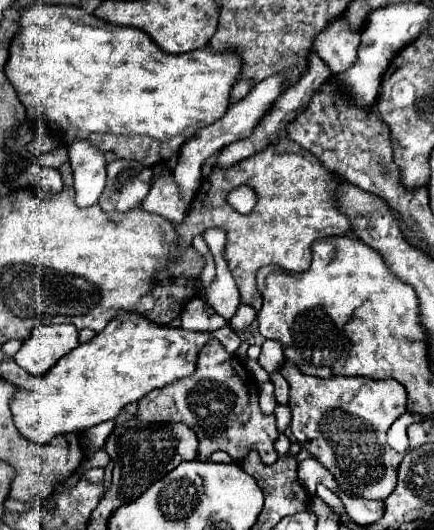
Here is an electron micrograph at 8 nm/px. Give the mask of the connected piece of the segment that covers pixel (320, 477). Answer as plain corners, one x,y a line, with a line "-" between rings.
308,457
298,463
298,481
310,495
314,495
318,483
324,483
328,489
336,489
334,477
328,473
328,469
324,473
324,465
320,465
320,461
316,461
314,457

